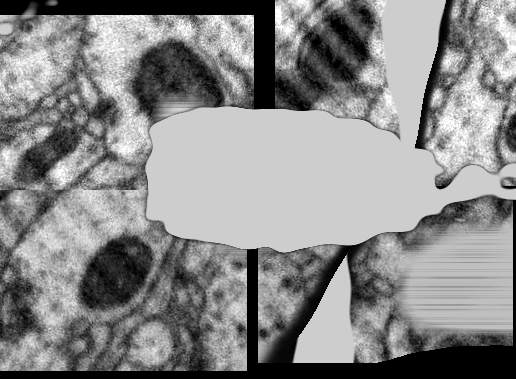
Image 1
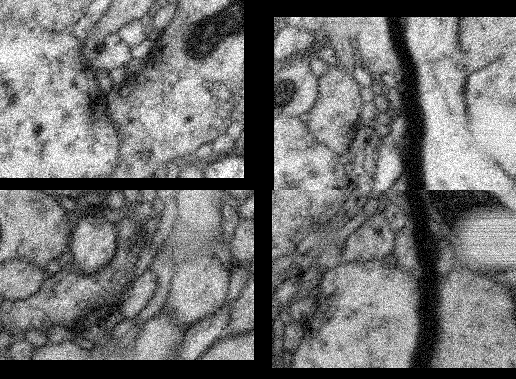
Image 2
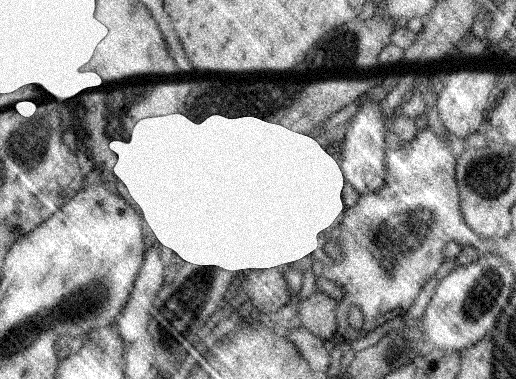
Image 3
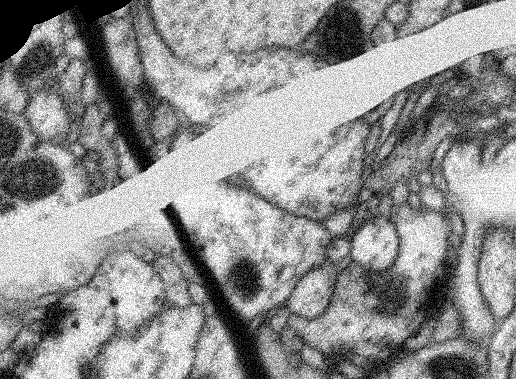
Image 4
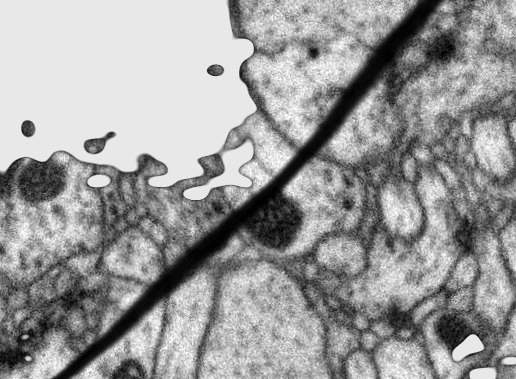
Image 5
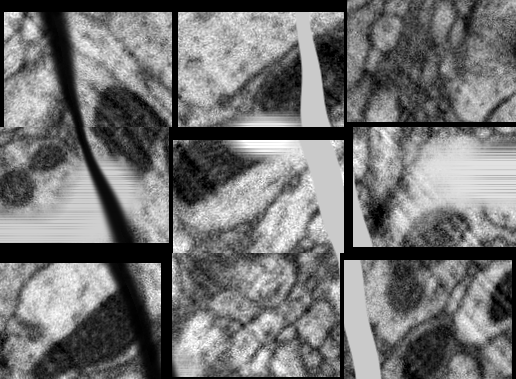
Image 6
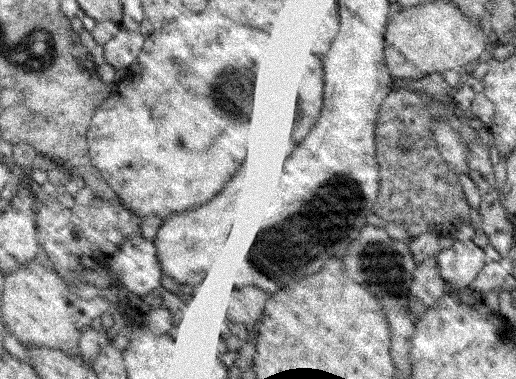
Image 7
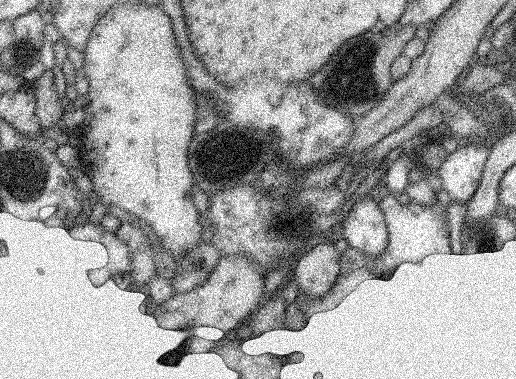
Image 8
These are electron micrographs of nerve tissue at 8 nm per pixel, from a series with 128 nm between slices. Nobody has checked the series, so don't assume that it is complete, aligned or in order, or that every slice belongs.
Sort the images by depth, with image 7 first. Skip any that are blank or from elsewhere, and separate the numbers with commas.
7, 2, 5, 4, 8, 3, 6, 1

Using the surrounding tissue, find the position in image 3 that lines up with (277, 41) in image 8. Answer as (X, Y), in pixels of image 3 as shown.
(263, 32)

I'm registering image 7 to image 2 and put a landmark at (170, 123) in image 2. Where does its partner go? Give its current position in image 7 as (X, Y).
(54, 116)

